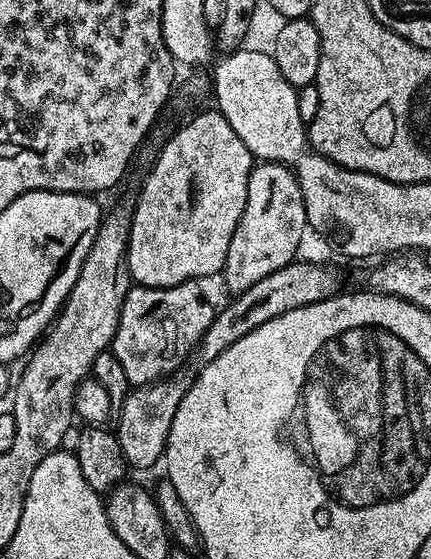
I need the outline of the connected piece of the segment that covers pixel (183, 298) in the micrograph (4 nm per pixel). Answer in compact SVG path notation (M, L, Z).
M184 281L182 285L162 289L139 284L130 288L127 299L123 299L119 327L111 346L115 359L123 363L130 386L151 384L169 376L203 339L203 331L213 322L215 305L201 294L201 287L196 281Z

